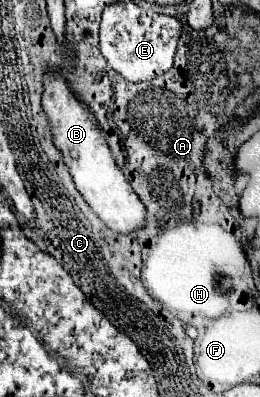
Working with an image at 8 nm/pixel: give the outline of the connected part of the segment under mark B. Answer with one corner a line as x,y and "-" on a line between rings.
45,77
43,109
53,127
53,141
63,153
63,159
73,175
75,187
85,197
89,207
97,213
97,217
117,233
131,233
133,229
141,227
145,221
143,203
131,191
123,173
115,165
105,139
99,135
99,125
95,123
93,113
73,97
65,79

